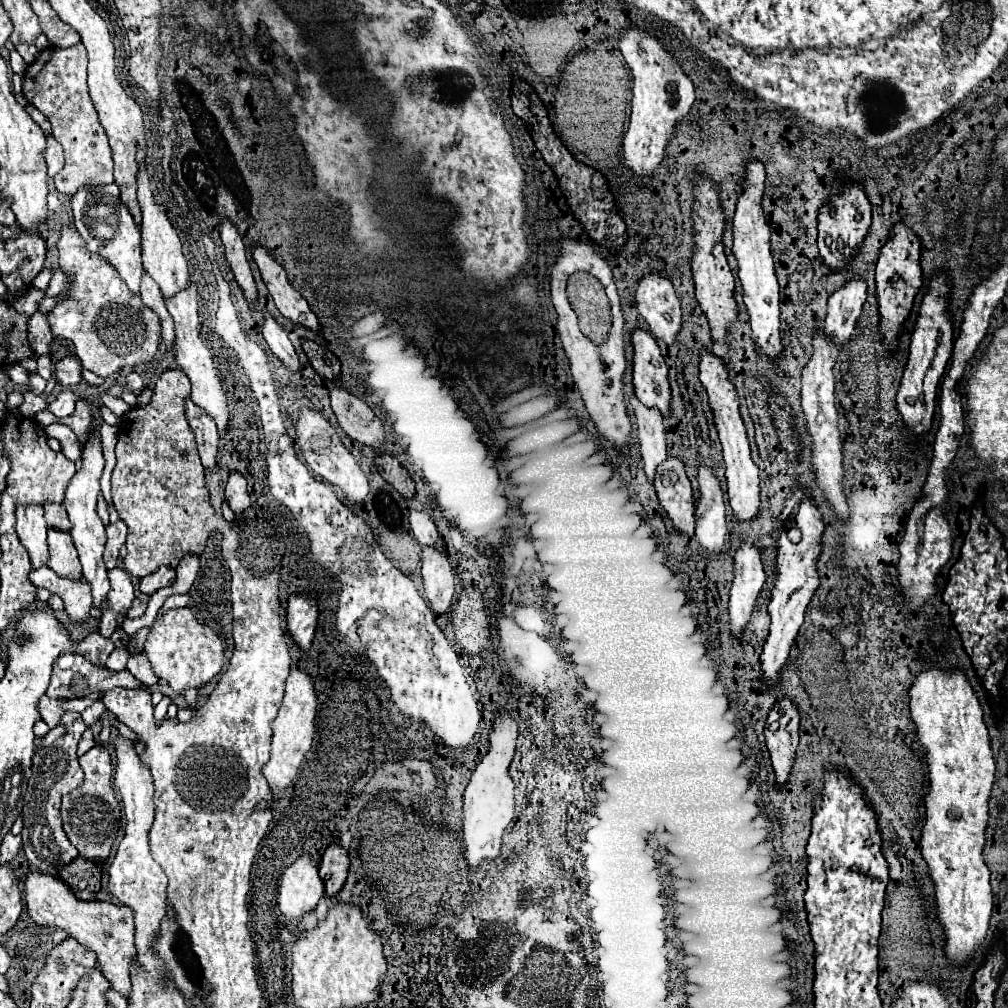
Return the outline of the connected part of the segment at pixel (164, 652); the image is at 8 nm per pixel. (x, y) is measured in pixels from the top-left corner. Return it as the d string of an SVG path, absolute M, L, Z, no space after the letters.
M177 608L169 610L153 624L143 652L147 654L155 676L165 680L173 692L181 694L187 688L197 688L203 682L209 682L217 672L221 672L223 650L225 646L221 638L209 626L201 624L189 608Z

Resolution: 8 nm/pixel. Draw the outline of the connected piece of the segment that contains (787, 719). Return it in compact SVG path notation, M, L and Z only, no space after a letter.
M781 698L769 712L765 724L765 742L775 770L775 788L783 790L793 768L799 736L797 706L789 698Z

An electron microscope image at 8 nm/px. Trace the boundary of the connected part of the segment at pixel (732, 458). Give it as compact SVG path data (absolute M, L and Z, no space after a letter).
M711 352L701 354L699 370L701 370L701 382L703 382L703 386L707 388L707 394L709 394L709 404L713 408L717 432L719 432L719 438L721 438L721 444L723 444L729 504L731 504L733 514L739 522L749 522L761 510L761 488L759 488L759 468L753 464L753 460L749 456L749 442L747 442L747 436L745 436L743 420L739 416L737 392L735 392L731 376L727 372L727 366L723 364L723 360L715 358Z

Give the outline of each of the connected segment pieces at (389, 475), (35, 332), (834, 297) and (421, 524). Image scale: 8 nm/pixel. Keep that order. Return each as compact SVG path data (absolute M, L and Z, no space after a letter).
M381 456L375 460L375 464L377 464L377 470L383 476L383 480L387 480L403 498L409 500L415 496L415 482L407 474L407 470L399 464L399 460L395 460L391 456Z
M33 314L27 322L27 340L29 346L37 356L49 354L49 344L53 340L53 334L49 330L49 322L43 314Z
M851 280L847 286L829 296L825 316L825 336L837 348L843 348L857 332L857 320L861 316L867 298L867 284L863 280Z
M413 510L411 516L409 516L409 522L411 522L411 532L421 546L433 546L437 542L437 538L439 538L437 528L425 512L415 512Z

